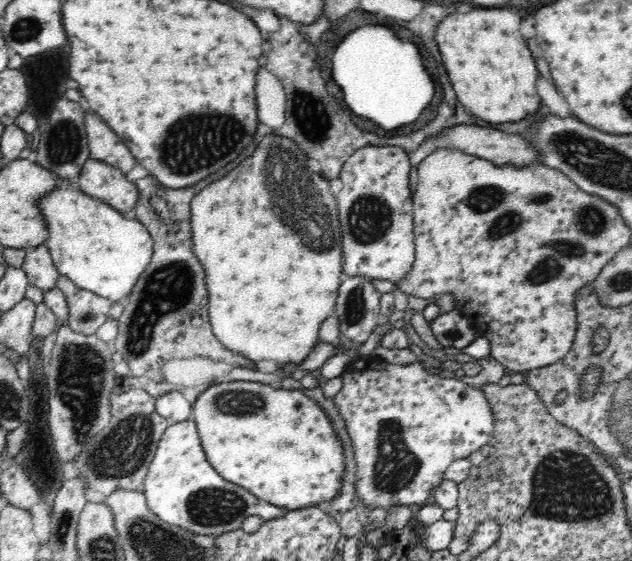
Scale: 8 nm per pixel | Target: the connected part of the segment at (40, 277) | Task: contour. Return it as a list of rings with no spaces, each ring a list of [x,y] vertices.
[[[45,244],[25,249],[21,269],[25,270],[30,285],[41,290],[55,288],[55,281],[60,276]]]

